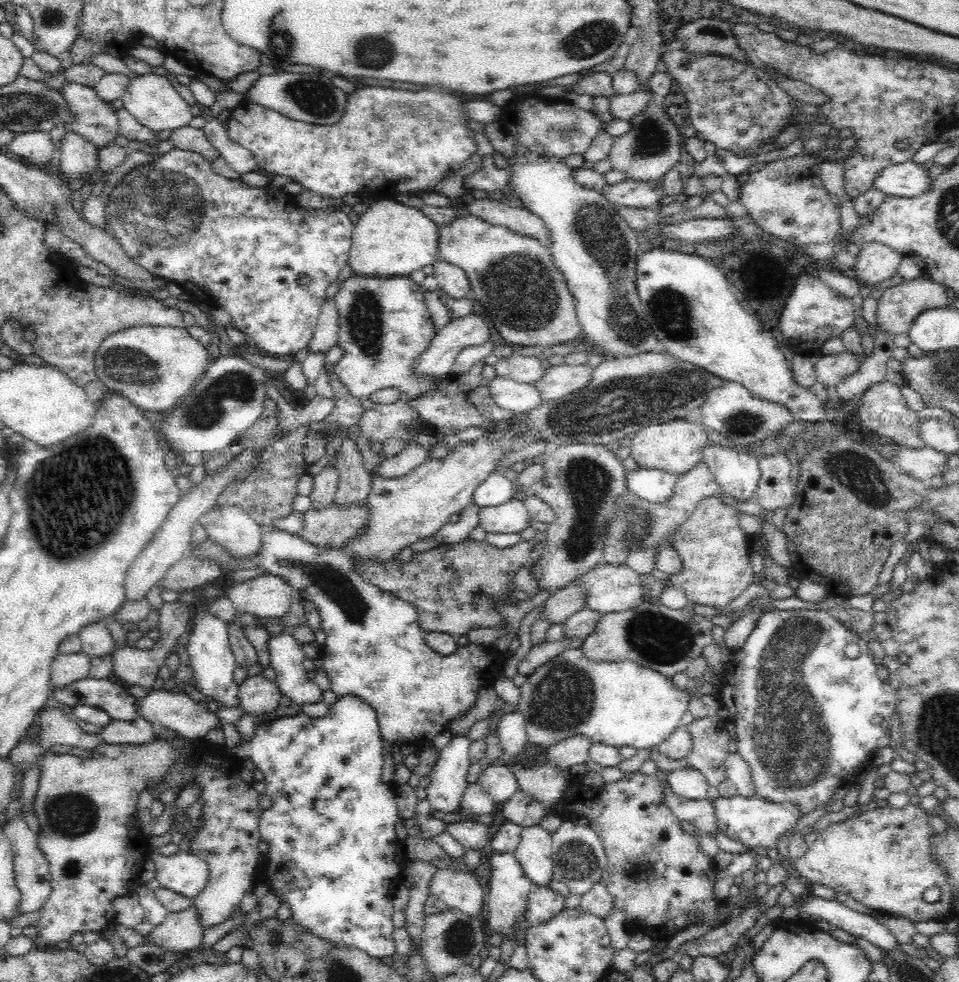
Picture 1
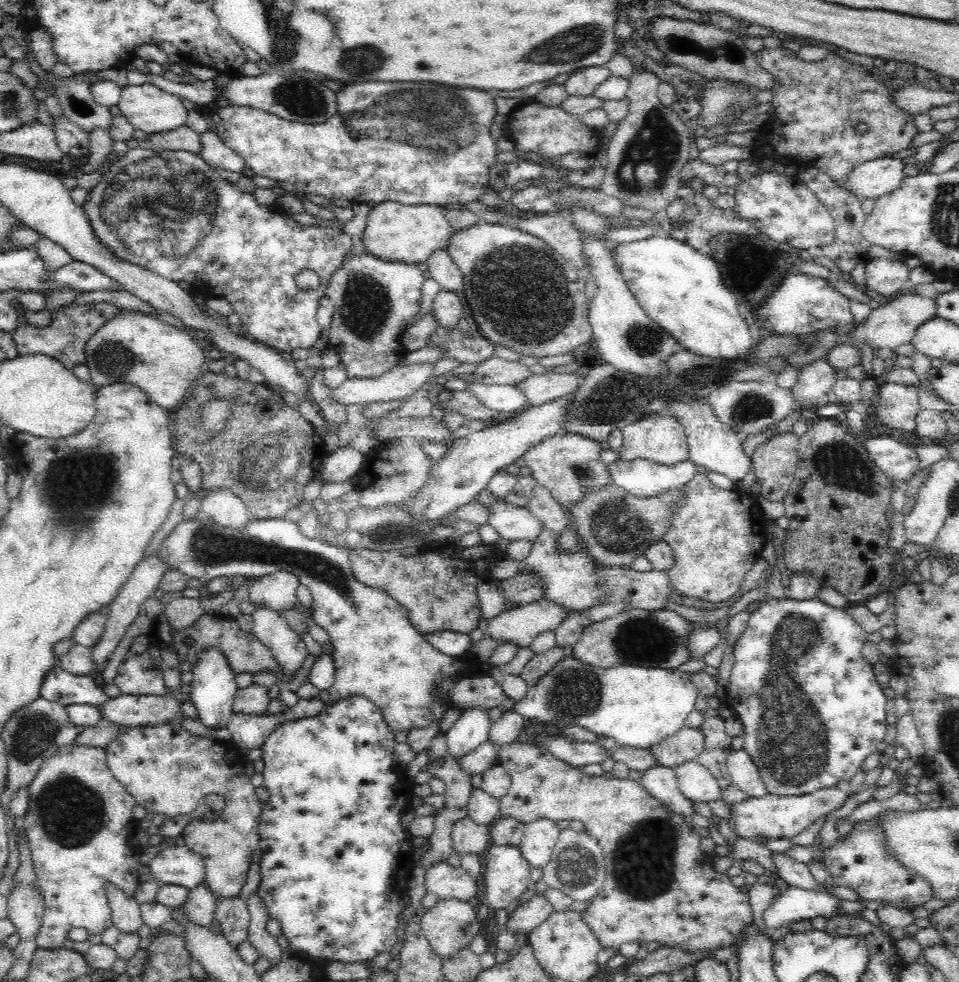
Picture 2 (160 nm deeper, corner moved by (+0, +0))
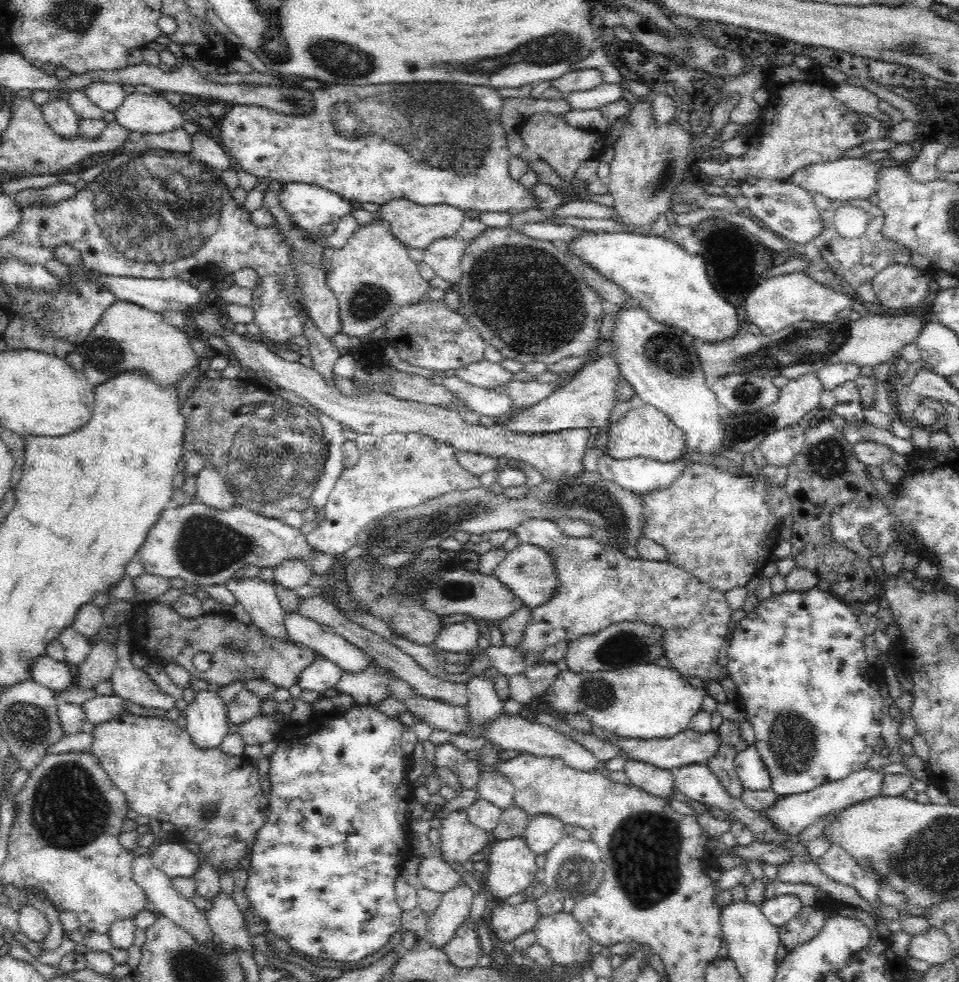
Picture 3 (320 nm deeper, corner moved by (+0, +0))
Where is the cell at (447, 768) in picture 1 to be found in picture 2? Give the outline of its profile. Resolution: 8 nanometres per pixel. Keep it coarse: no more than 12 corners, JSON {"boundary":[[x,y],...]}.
{"boundary":[[466,708],[444,734],[455,759],[487,742],[488,708]]}

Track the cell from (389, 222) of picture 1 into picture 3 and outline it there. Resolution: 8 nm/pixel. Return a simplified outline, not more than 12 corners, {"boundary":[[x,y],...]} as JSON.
{"boundary":[[407,199],[381,205],[394,237],[423,251],[454,237],[467,217],[447,204]]}

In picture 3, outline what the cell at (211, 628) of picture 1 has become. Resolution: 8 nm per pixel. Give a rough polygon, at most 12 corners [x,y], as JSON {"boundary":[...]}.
{"boundary":[[217,689],[196,693],[185,732],[200,750],[219,748],[229,732]]}

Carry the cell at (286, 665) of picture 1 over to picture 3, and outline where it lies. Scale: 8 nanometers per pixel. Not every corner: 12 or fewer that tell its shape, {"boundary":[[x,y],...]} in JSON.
{"boundary":[[238,574],[224,585],[260,631],[289,639],[272,582]]}

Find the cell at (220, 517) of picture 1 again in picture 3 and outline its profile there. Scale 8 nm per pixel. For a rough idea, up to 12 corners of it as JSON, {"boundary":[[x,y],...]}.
{"boundary":[[211,465],[196,477],[195,500],[216,510],[236,503]]}

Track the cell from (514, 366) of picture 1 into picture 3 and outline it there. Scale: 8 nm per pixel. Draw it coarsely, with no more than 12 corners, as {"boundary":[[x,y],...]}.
{"boundary":[[484,358],[454,372],[460,380],[487,389],[512,381],[500,363]]}

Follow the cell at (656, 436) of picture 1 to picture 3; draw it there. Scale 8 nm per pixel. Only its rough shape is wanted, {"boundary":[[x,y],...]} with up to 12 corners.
{"boundary":[[636,402],[606,432],[604,454],[669,463],[685,436],[664,412]]}

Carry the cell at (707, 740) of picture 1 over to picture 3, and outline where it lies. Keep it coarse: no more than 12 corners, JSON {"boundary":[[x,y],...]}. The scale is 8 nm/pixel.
{"boundary":[[722,743],[707,762],[732,799],[746,790],[736,772],[736,751]]}

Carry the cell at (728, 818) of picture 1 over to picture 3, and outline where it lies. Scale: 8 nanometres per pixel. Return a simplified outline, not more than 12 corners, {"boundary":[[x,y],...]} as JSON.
{"boundary":[[868,766],[810,792],[782,797],[766,812],[798,834],[882,792],[886,774]]}

